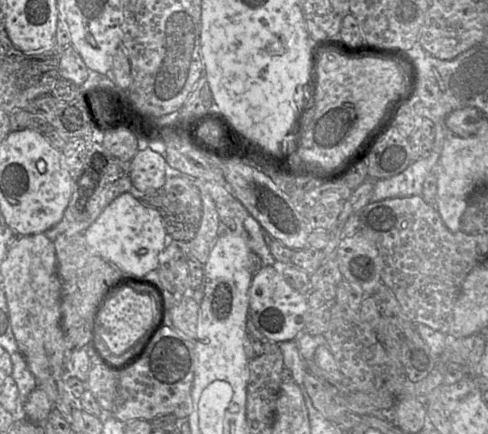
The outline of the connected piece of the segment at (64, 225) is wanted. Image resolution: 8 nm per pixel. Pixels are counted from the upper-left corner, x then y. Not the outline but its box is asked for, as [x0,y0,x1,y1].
[44,142,132,242]

